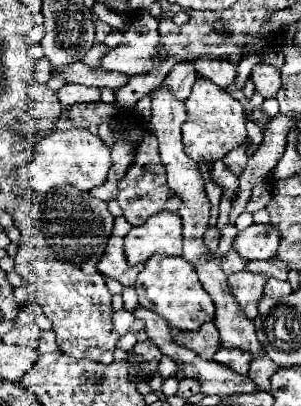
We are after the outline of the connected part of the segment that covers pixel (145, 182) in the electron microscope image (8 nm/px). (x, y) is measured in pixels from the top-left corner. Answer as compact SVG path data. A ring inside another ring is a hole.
M141 122L141 142L135 144L135 162L129 166L127 174L119 180L119 206L123 210L123 216L133 224L143 224L145 218L167 210L167 212L179 212L183 200L181 196L177 196L177 192L173 192L167 186L167 176L165 176L165 166L159 160L159 144L157 144L157 136L153 136L153 132L149 130L149 126L145 122Z

